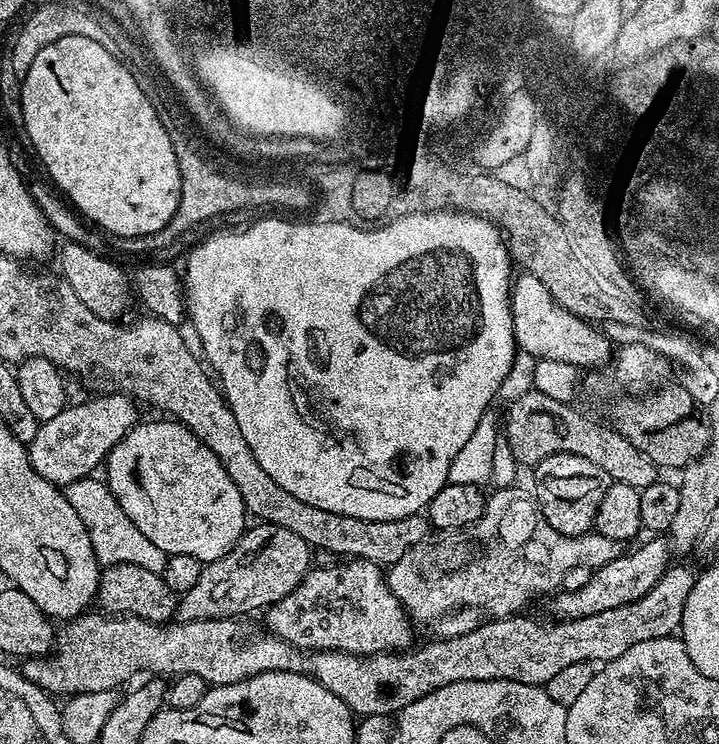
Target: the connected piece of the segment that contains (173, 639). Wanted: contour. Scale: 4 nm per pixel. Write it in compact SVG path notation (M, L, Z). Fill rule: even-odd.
M670 566L664 571L664 577L642 598L638 598L633 604L614 606L614 610L602 610L602 614L590 614L586 618L573 620L562 618L556 622L558 624L539 624L536 620L527 620L527 615L517 614L507 616L505 620L486 620L462 636L433 639L433 644L426 644L420 649L417 647L415 650L404 650L399 654L379 656L349 656L347 652L311 653L271 634L248 636L243 640L240 637L240 628L236 625L239 623L235 619L191 620L185 624L170 622L161 626L138 617L89 611L87 614L73 616L71 620L63 621L56 634L54 654L25 659L22 673L30 682L34 682L42 691L53 697L69 698L83 692L119 689L131 676L136 676L139 672L152 671L148 673L159 674L164 678L198 674L198 678L202 678L210 686L242 682L263 672L303 672L322 686L326 686L330 694L338 694L338 698L342 698L348 709L357 717L395 717L406 706L418 702L418 698L442 686L450 686L454 682L509 680L547 686L550 678L554 678L554 674L560 673L565 666L574 666L574 662L613 660L618 658L618 654L626 654L630 646L638 646L638 642L650 642L650 638L666 638L679 633L682 610L686 606L686 598L692 589L693 579L694 572L690 569Z

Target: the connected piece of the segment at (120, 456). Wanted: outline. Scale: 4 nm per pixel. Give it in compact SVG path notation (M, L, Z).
M160 418L164 420L148 420L145 419L136 427L129 430L121 441L114 446L106 459L106 467L108 466L108 476L106 475L106 483L108 489L114 494L114 498L118 502L118 506L122 506L122 510L126 514L126 518L130 518L130 522L134 522L134 526L138 526L138 530L142 530L142 534L146 534L146 538L150 538L150 542L154 542L154 546L158 546L158 550L164 552L165 557L177 556L178 554L186 554L190 558L201 561L204 564L214 562L218 558L227 555L228 551L235 547L240 541L240 537L246 531L246 513L244 511L244 503L242 502L242 494L238 494L238 486L234 486L234 481L230 479L230 474L226 474L226 470L222 470L222 462L218 462L218 458L214 454L214 450L210 450L210 446L206 446L199 438L189 430L186 425L180 423L175 418Z

